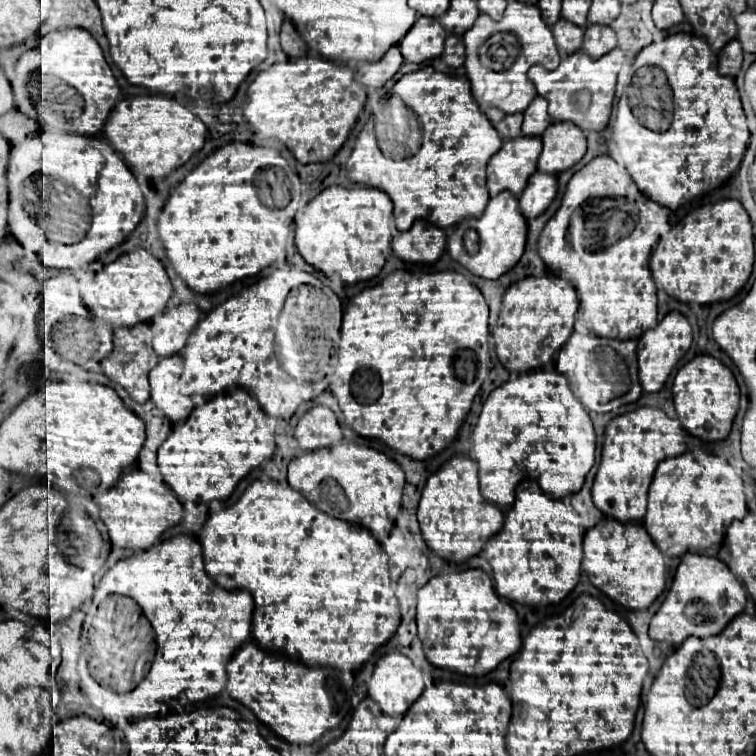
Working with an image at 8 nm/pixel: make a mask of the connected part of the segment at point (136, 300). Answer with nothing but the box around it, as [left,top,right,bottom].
[86,249,172,327]

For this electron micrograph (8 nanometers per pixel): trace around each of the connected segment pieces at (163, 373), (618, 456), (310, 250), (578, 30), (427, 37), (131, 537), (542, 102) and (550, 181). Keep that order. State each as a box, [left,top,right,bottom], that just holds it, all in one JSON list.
[[150,355,194,423],[591,407,686,523],[296,185,392,283],[552,19,584,55],[398,17,448,63],[98,471,182,551],[522,97,552,137],[518,171,556,219]]

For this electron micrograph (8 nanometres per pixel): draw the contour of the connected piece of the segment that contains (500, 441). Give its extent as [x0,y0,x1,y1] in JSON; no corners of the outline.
[470,371,596,507]

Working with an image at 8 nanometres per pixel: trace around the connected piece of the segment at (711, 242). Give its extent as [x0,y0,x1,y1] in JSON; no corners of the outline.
[650,199,755,305]

